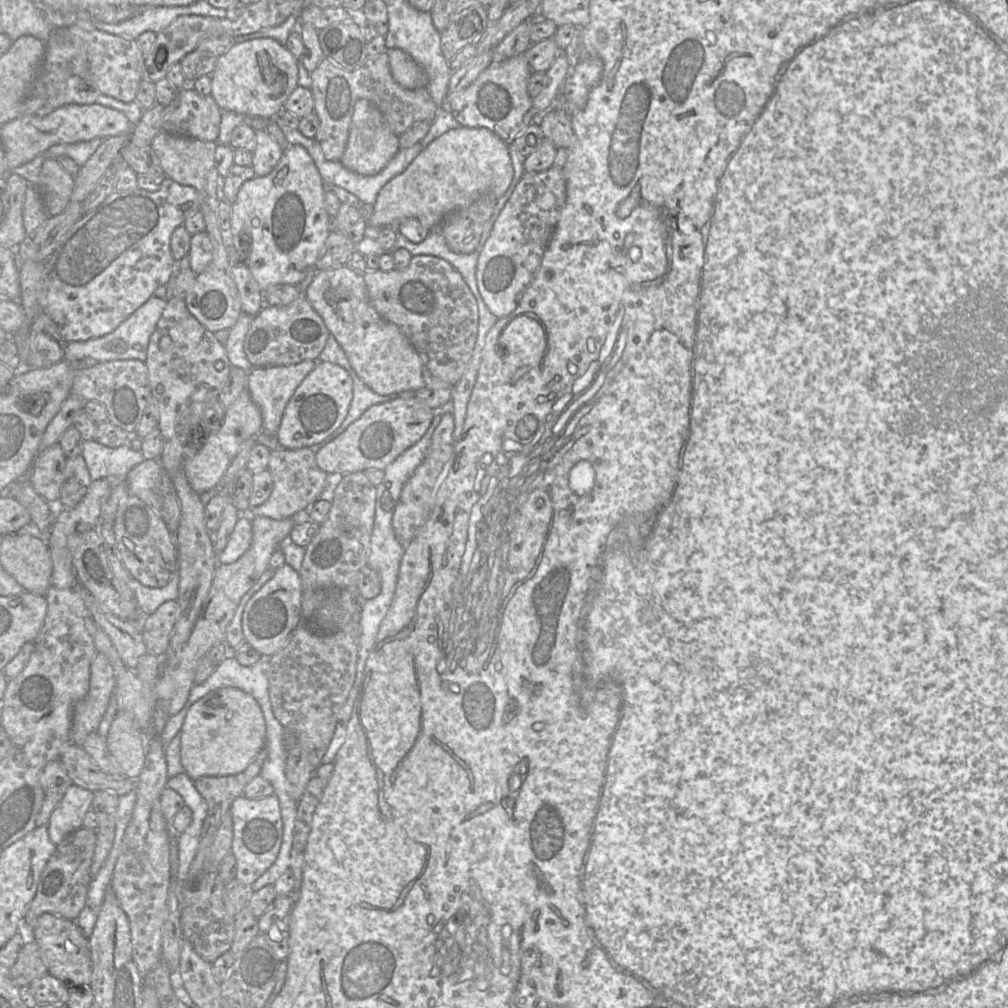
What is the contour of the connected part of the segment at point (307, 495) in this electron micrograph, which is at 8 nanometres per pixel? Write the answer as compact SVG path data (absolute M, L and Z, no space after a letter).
M301 448L301 449L295 449L295 450L276 449L276 450L271 451L270 456L269 456L267 470L270 472L271 477L273 479L272 493L271 493L270 497L267 499L267 501L265 501L263 504L256 506L256 507L252 507L251 509L249 509L249 512L247 514L242 513L242 515L248 515L252 519L255 517L258 517L258 516L264 516L264 517L269 517L269 518L272 518L275 520L283 520L286 518L293 517L295 514L297 514L301 511L307 510L310 506L312 506L320 498L320 496L325 491L325 489L327 488L328 485L335 485L343 476L343 475L328 475L326 472L324 472L322 469L320 469L316 463L316 457L315 457L316 449L317 448Z

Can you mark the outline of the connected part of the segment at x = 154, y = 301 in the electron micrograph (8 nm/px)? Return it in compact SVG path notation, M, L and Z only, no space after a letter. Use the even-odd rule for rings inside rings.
M152 296L114 331L99 337L81 342L68 342L65 347L64 361L80 363L81 361L110 362L120 360L139 360L144 362L147 357L149 339L154 332L168 299Z

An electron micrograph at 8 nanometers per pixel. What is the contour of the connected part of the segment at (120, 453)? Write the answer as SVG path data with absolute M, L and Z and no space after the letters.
M94 440L83 442L80 455L85 460L92 481L123 479L130 470L145 460L141 451L128 446L111 448Z

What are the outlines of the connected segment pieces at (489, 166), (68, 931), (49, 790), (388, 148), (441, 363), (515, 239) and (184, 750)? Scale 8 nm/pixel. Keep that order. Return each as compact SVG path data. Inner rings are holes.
M459 127L455 129L451 129L441 135L440 137L433 140L429 143L411 162L411 164L403 171L401 174L392 178L383 188L380 190L376 202L369 206L372 208L372 213L367 217L368 227L384 227L391 225L398 225L401 221L406 218L416 218L419 220L421 225L429 230L433 231L437 229L442 221L451 213L467 208L477 200L482 197L497 197L499 198L505 192L507 192L513 183L514 179L514 169L512 165L512 160L509 152L509 145L507 142L498 137L494 132L490 131L484 127L471 128L471 127Z
M44 913L33 922L32 933L50 975L61 981L69 990L90 985L92 964L89 938L83 934L75 921Z
M53 760L46 764L39 774L45 799L37 817L37 826L47 826L51 813L64 796L67 789L73 785L61 761Z
M359 99L354 107L346 149L339 162L357 174L371 176L380 172L399 149L399 137L391 130L380 110L369 100Z
M430 255L412 256L405 269L368 269L362 274L375 310L395 324L419 353L424 387L453 388L472 357L478 337L477 301L462 275L446 260Z
M560 166L537 173L525 173L493 222L490 233L479 249L476 279L479 293L490 312L498 319L509 316L531 283L553 236L566 202L566 179Z
M232 687L213 690L193 703L187 711L179 734L181 763L185 772L193 780L204 776L227 776L240 773L267 745L266 725L259 703L251 695Z

